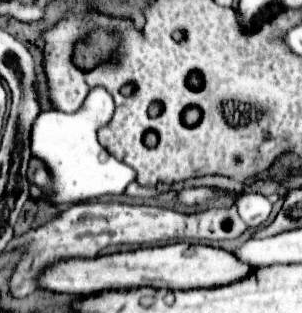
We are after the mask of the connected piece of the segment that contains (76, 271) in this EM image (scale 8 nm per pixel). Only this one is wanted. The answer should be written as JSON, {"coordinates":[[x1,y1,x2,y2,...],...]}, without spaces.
{"coordinates":[[172,243,166,247,138,249,130,253,114,253,104,257,90,259,68,259,54,263,40,277,40,287,58,291,58,293,102,293,102,291,122,291,136,287,154,287,154,289,216,289,246,279,254,273,254,267,240,261,234,253,208,247,208,245,190,245,190,243]]}

